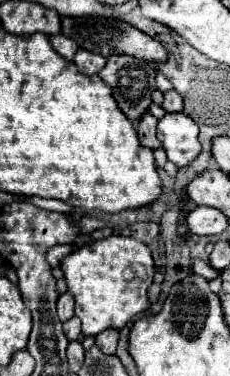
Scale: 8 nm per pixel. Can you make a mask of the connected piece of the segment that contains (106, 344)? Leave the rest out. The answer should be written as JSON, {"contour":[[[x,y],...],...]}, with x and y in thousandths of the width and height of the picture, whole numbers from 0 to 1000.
{"contour":[[[465,875],[465,880],[448,880],[448,886],[430,886],[430,891],[413,896],[413,918],[422,918],[448,939],[465,939],[465,944],[500,944],[509,907],[517,907],[509,875]]]}

